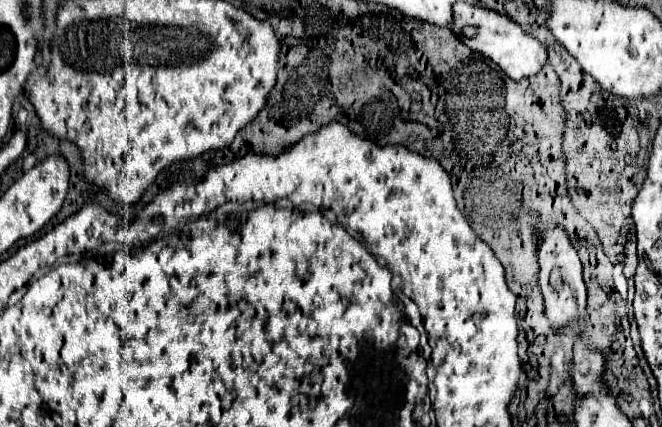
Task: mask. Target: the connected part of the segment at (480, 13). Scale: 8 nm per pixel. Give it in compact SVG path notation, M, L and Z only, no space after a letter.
M459 2L459 6L455 6L455 14L459 14L459 22L455 22L453 30L459 34L461 26L461 40L469 48L491 58L509 78L513 80L531 78L539 74L547 64L547 48L539 40L525 34L521 26L515 20L511 20L507 14L501 14L497 10L487 10L481 6L471 6L467 2Z

